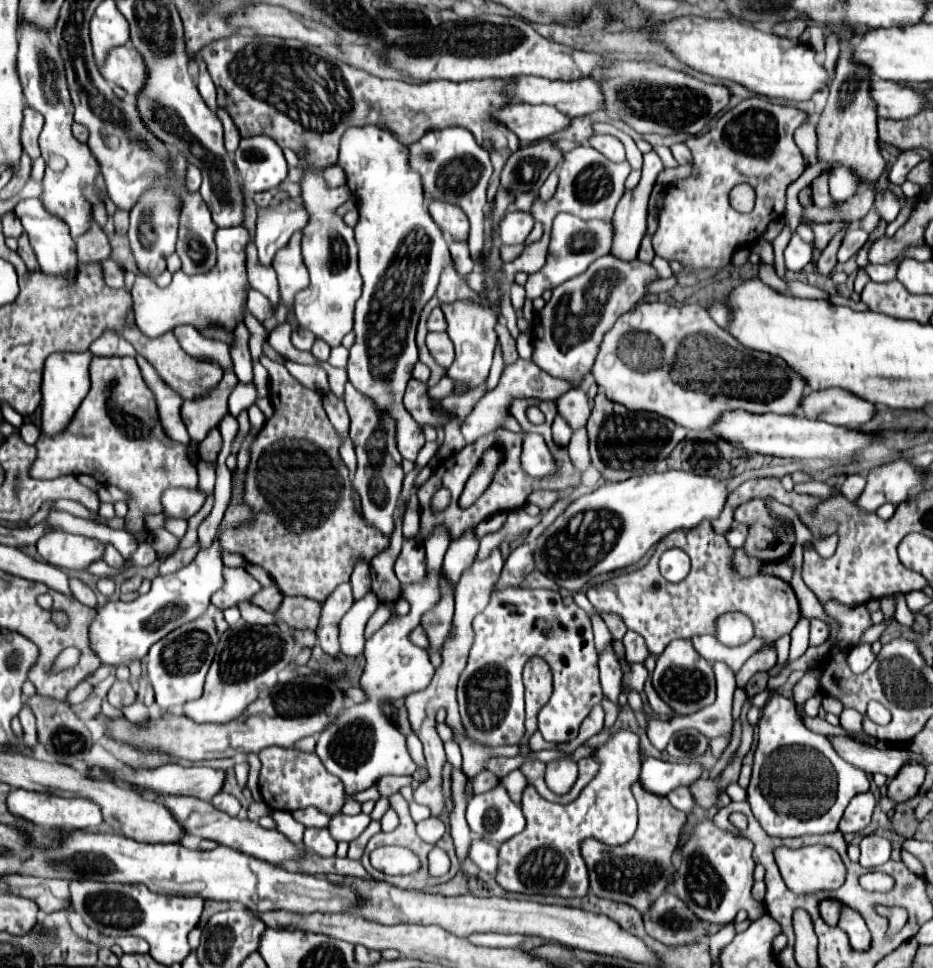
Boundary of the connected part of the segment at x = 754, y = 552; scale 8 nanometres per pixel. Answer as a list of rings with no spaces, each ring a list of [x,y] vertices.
[[[754,498],[746,504],[740,504],[734,510],[734,520],[748,526],[748,538],[744,542],[746,556],[758,558],[760,562],[778,562],[778,560],[784,560],[786,556],[792,554],[792,550],[796,546],[796,532],[794,532],[792,518],[784,518],[784,516],[774,518],[772,512],[766,508],[764,500]]]

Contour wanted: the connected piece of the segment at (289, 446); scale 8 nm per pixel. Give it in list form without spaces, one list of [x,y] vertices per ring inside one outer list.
[[[260,356],[260,364],[270,374],[270,402],[274,414],[250,446],[250,466],[244,476],[244,502],[254,512],[254,522],[248,526],[248,532],[236,532],[236,528],[224,530],[220,542],[228,552],[238,552],[246,562],[268,570],[282,594],[324,602],[336,586],[350,582],[356,562],[362,560],[370,564],[374,556],[390,546],[390,538],[382,538],[382,532],[372,528],[354,506],[350,474],[340,458],[342,440],[324,412],[322,394],[302,386],[284,364],[266,356]]]

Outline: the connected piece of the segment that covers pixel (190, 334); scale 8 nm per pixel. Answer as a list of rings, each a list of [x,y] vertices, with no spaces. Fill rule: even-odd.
[[[182,324],[174,328],[174,334],[178,338],[178,342],[182,344],[182,348],[200,360],[210,360],[214,364],[218,364],[224,370],[232,368],[232,358],[230,358],[230,346],[226,342],[218,342],[214,338],[204,336],[202,332],[196,332],[194,326],[190,324]]]

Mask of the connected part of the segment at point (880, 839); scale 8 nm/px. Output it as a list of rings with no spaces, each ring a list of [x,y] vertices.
[[[864,836],[860,842],[860,864],[864,868],[876,868],[890,860],[890,850],[890,842],[884,836]]]

